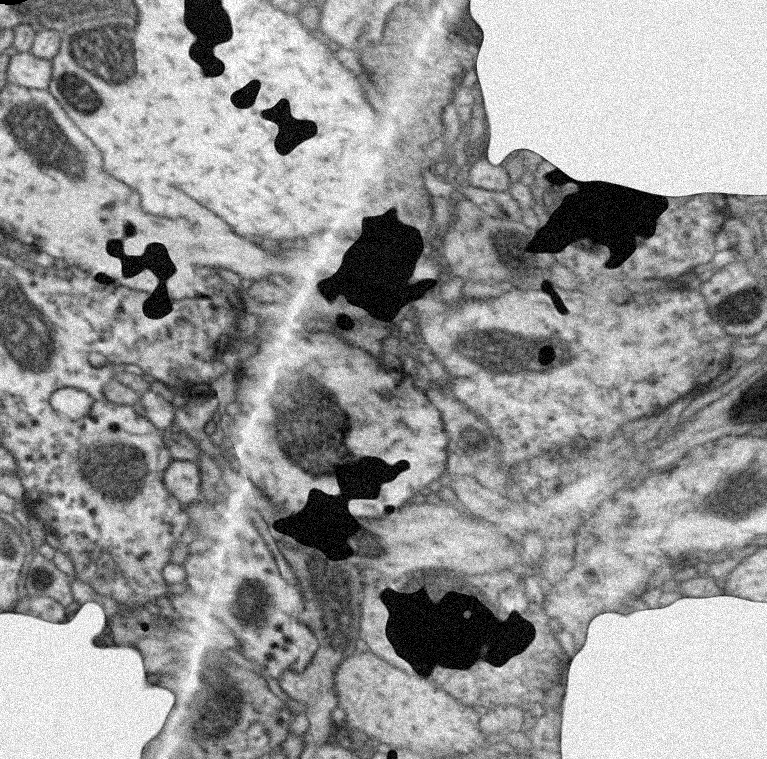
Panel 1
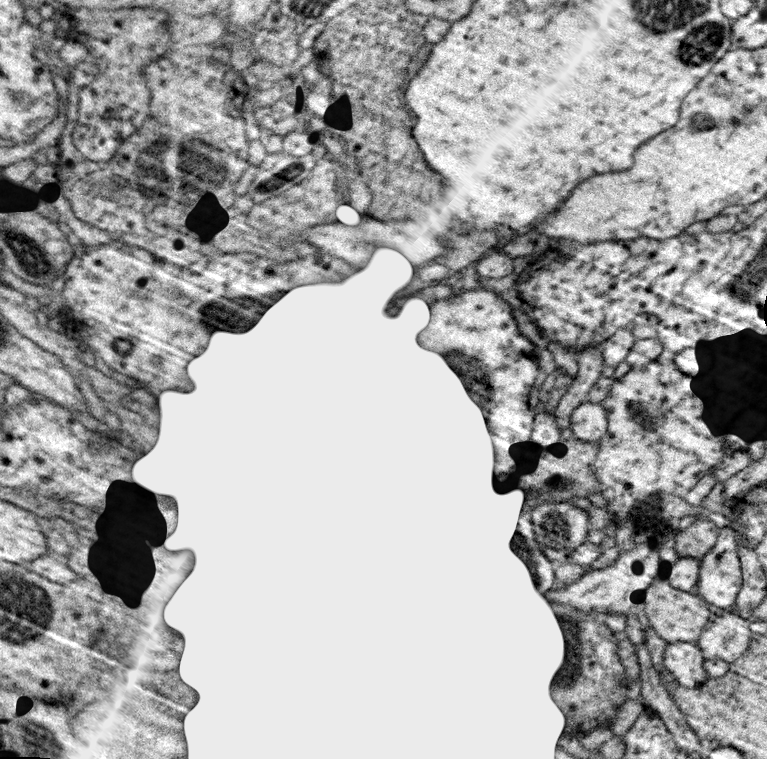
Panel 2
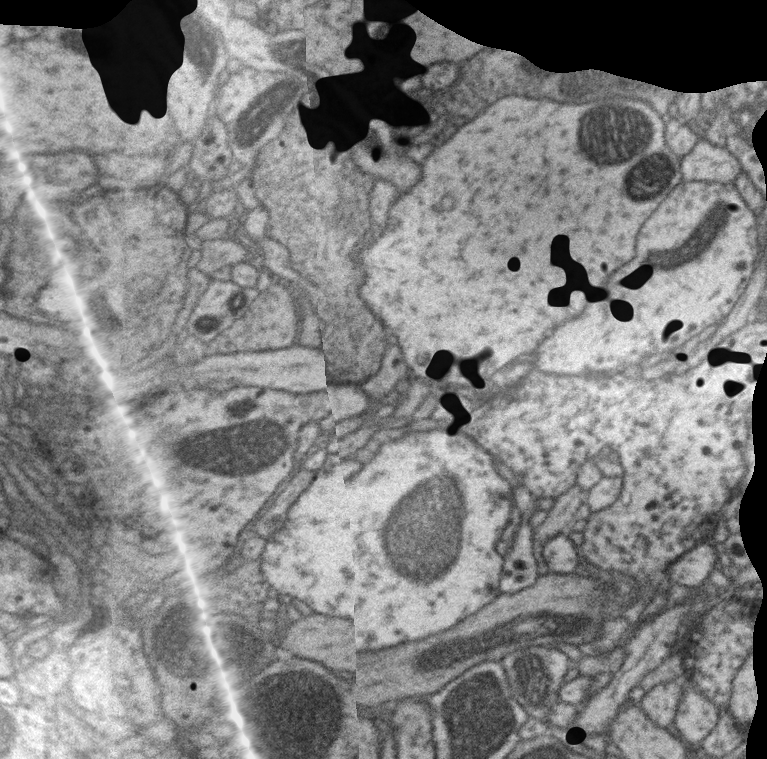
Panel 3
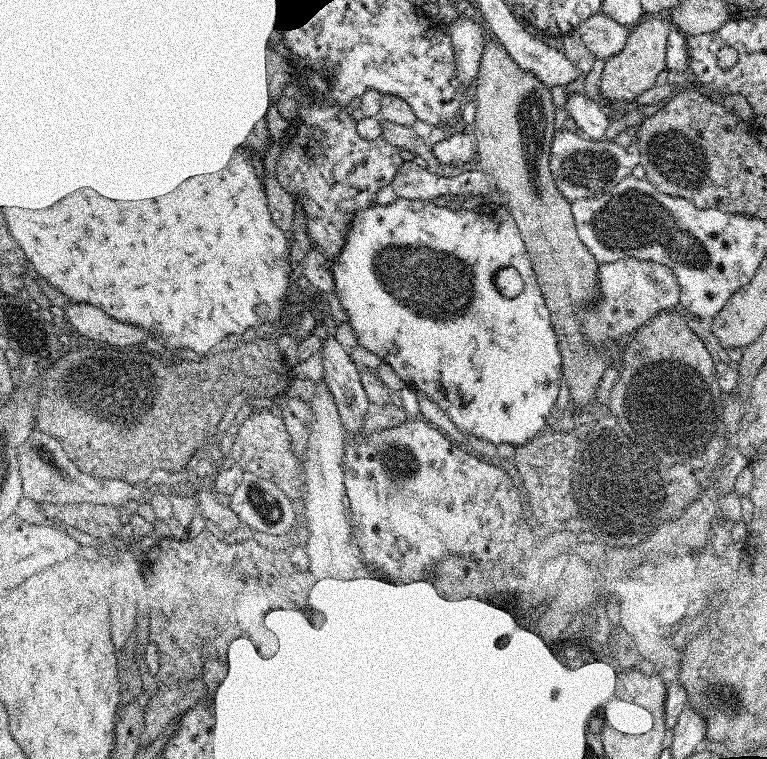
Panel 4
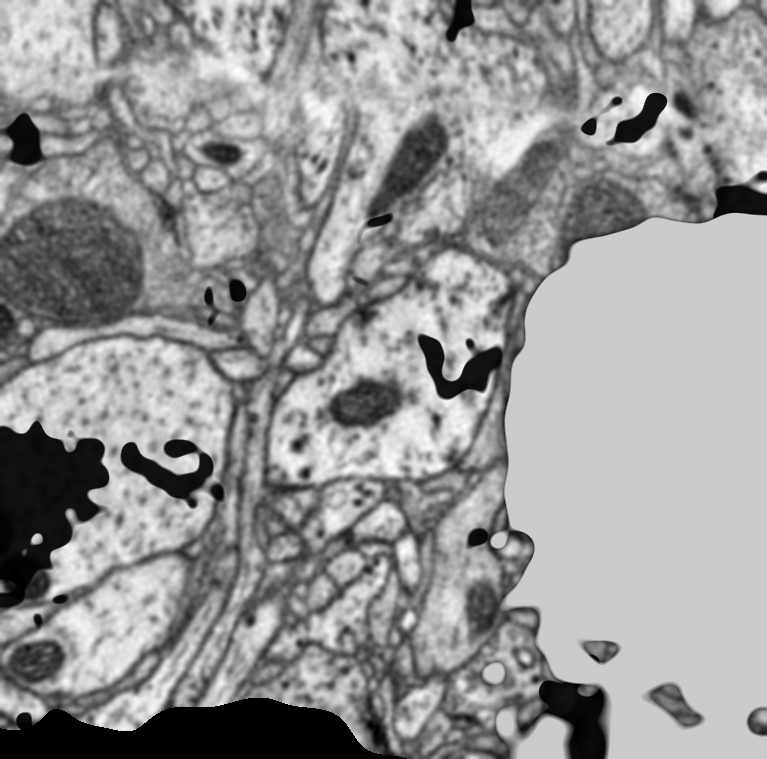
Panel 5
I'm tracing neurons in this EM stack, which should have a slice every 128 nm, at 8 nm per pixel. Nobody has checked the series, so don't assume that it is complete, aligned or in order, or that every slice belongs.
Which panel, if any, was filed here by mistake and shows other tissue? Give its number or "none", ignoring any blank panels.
none

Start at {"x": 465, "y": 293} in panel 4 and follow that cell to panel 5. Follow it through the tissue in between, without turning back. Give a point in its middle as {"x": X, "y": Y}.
{"x": 401, "y": 397}

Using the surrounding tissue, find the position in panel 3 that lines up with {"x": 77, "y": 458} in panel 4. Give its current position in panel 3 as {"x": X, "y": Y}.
{"x": 268, "y": 126}

